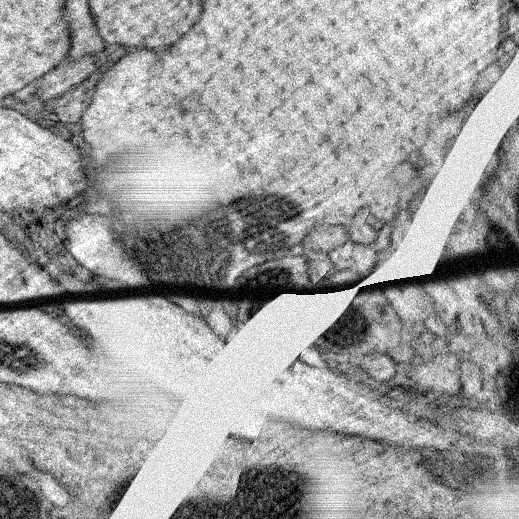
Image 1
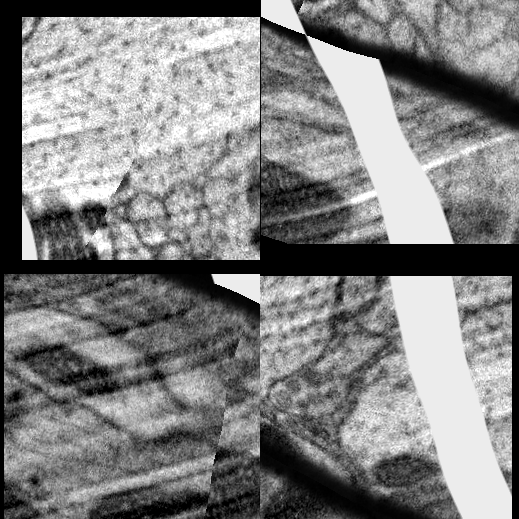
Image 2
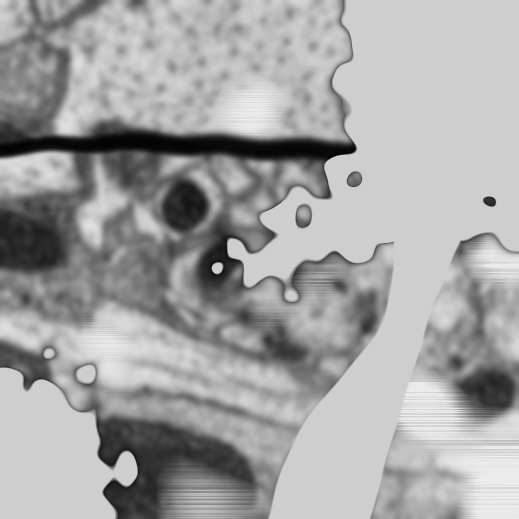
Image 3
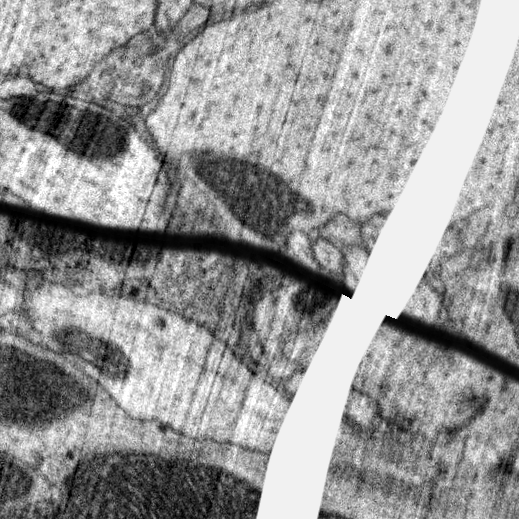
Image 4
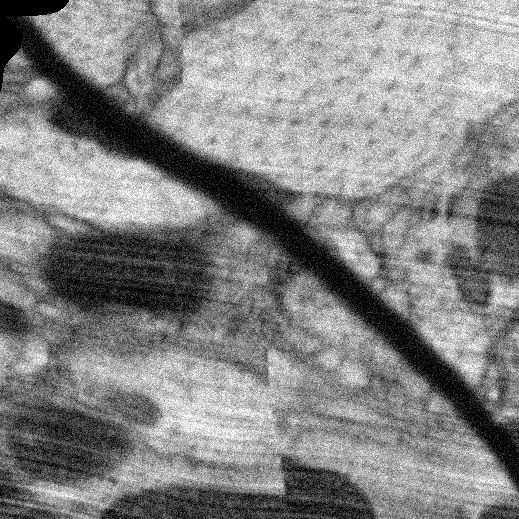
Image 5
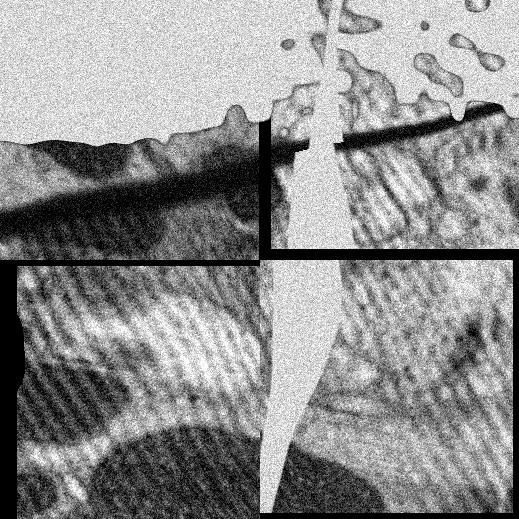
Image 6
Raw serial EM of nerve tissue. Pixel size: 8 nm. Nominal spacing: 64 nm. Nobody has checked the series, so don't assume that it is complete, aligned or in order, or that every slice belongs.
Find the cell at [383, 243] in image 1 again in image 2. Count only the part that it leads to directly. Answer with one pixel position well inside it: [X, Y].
[128, 251]

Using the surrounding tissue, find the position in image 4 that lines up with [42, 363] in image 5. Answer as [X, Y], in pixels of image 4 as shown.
[8, 305]

